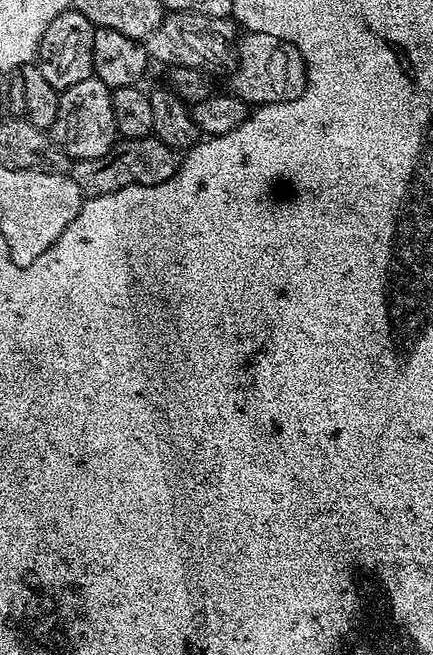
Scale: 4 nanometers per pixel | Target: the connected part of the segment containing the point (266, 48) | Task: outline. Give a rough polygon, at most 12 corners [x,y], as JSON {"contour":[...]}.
{"contour":[[274,34],[239,37],[231,95],[249,106],[297,100],[302,54]]}

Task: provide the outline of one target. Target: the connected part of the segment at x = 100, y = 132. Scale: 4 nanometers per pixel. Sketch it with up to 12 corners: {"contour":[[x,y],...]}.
{"contour":[[94,74],[60,92],[52,141],[73,161],[118,139],[112,89]]}

